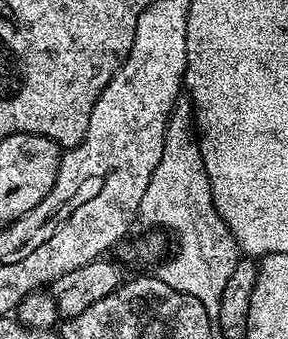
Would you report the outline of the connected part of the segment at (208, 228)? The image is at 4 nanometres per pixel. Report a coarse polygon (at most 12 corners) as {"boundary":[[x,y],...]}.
{"boundary":[[190,104],[171,112],[139,217],[157,270],[218,318],[241,250],[211,198]]}

